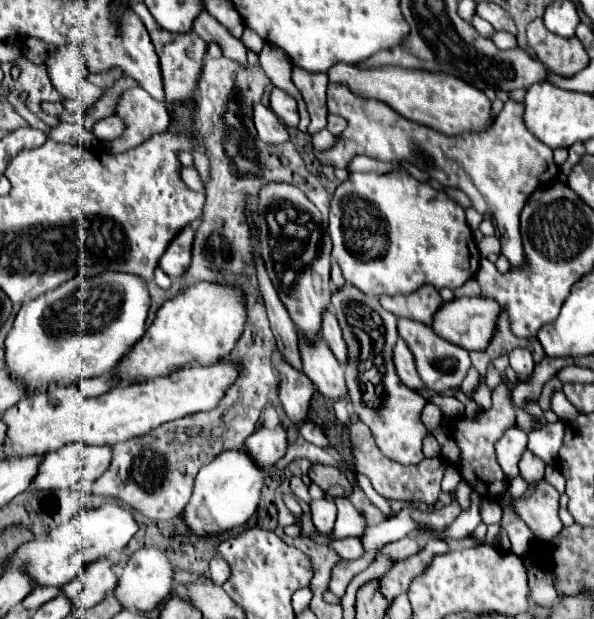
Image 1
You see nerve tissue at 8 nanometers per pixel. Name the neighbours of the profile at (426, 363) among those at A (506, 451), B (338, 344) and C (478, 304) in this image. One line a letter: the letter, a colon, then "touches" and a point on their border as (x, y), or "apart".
A: apart
B: apart
C: touches (448, 340)

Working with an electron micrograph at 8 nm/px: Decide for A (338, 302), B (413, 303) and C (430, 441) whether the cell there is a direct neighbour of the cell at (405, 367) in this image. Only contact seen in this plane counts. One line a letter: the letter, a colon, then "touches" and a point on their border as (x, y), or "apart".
A: touches (396, 372)
B: apart
C: apart

